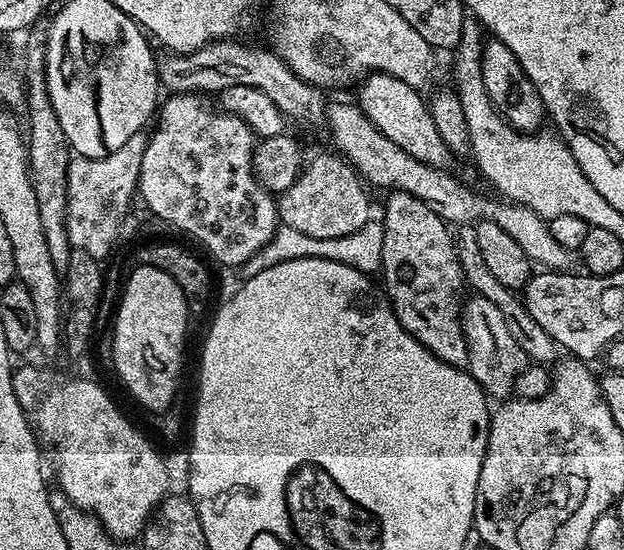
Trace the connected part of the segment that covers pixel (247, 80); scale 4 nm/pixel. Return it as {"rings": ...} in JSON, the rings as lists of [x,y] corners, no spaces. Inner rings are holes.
{"rings":[[[226,39],[223,41],[211,41],[206,43],[204,47],[201,49],[196,49],[194,53],[183,53],[180,55],[165,55],[169,57],[161,57],[158,67],[157,67],[157,75],[160,81],[160,84],[162,86],[165,85],[167,88],[169,88],[168,92],[170,94],[175,94],[175,93],[194,93],[197,92],[198,94],[201,95],[210,95],[209,93],[213,93],[213,95],[219,95],[221,92],[226,89],[227,87],[235,87],[236,85],[242,85],[243,87],[255,87],[259,91],[263,91],[267,95],[267,99],[271,99],[275,103],[275,107],[278,109],[280,113],[285,114],[286,118],[293,119],[295,117],[297,120],[302,121],[303,124],[305,125],[317,125],[326,120],[327,117],[327,102],[325,103],[325,97],[326,94],[322,92],[322,90],[318,89],[316,85],[312,85],[311,83],[307,83],[303,79],[299,79],[297,75],[292,73],[291,70],[289,70],[288,67],[285,66],[284,63],[281,62],[277,58],[277,54],[270,51],[268,48],[265,49],[251,49],[245,45],[240,45],[239,42],[237,42],[237,39]]]}

